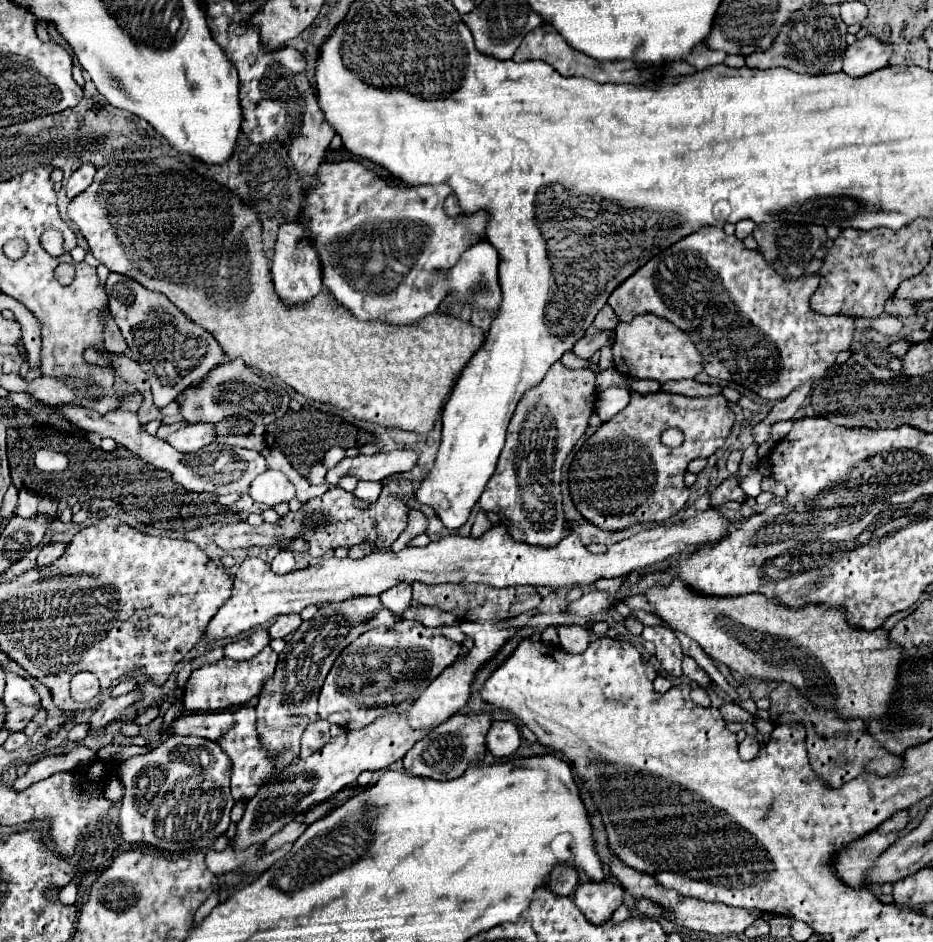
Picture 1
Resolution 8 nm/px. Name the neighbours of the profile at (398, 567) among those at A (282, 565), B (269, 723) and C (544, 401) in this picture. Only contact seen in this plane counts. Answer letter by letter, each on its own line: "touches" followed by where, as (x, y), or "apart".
A: touches (279, 573)
B: touches (349, 598)
C: touches (525, 541)

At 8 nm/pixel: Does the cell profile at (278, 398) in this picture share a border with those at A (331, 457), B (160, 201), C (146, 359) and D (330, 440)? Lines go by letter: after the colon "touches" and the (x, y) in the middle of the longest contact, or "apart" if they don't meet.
A: apart
B: touches (257, 371)
C: touches (214, 367)
D: touches (278, 418)

